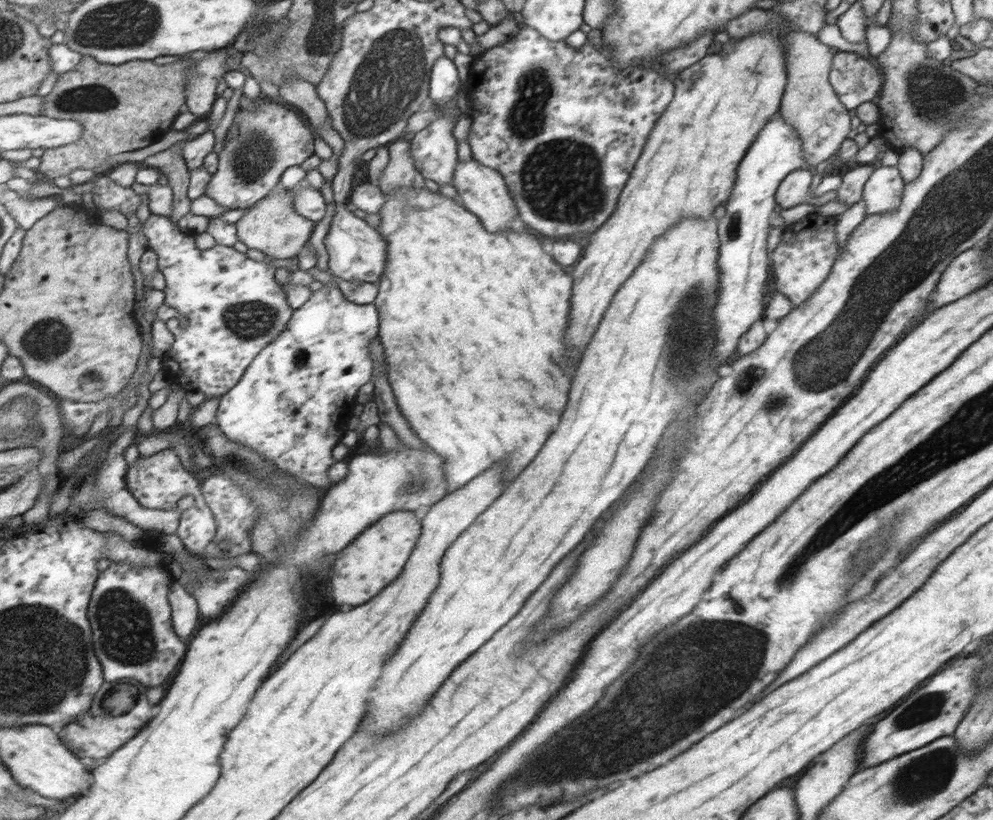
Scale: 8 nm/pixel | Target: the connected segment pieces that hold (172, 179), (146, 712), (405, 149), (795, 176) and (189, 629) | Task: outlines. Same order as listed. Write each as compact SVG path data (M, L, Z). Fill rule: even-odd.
M181 139L172 147L147 158L143 162L148 167L154 167L169 178L167 185L173 190L173 215L169 219L176 225L179 219L191 213L192 200L188 197L191 176L189 176L186 160L181 154L184 141L184 139Z
M106 681L104 687L101 688L99 694L97 694L93 708L91 708L92 717L94 718L94 723L91 726L86 727L81 723L69 723L67 725L69 728L63 728L63 730L59 732L59 734L63 734L63 732L69 732L69 734L71 734L71 736L67 736L67 738L61 736L61 740L68 741L70 745L74 747L75 753L79 758L109 758L116 750L119 750L124 744L127 744L136 735L136 732L141 732L141 729L144 729L144 722L150 722L150 719L156 714L159 714L159 704L149 704L147 696L145 695L146 690L143 696L139 696L137 706L134 706L127 714L111 714L105 708L105 700L106 696L112 692L117 684L119 684L119 681ZM77 748L79 748L79 752L77 752Z
M401 138L389 145L389 162L379 178L379 185L385 194L403 187L422 189L425 186L425 177L417 170L413 158L411 142Z
M807 168L789 172L775 191L775 202L781 209L789 209L797 204L809 202L808 192L811 184L811 174Z
M180 580L172 583L169 595L176 633L181 638L191 638L195 634L195 630L199 628L199 618L203 618L197 599Z

